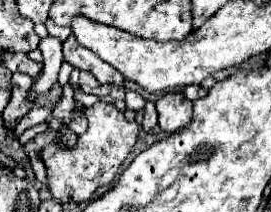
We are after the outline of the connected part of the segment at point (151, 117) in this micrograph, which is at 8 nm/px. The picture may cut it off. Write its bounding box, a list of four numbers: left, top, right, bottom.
[143,101,157,131]

